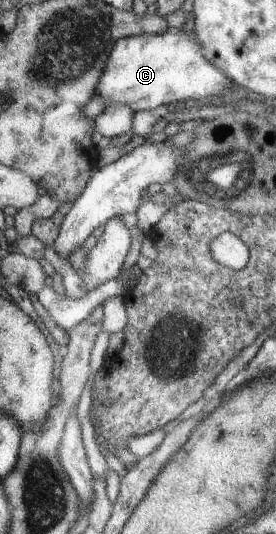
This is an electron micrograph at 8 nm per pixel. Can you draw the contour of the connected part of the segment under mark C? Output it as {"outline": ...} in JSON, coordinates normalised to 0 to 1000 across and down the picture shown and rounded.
{"outline":[[[620,52],[598,64],[486,66],[424,79],[391,129],[366,142],[355,176],[395,200],[413,193],[467,195],[489,212],[645,189],[739,191],[815,174],[851,154],[793,131],[739,101],[739,88],[699,62]]]}

